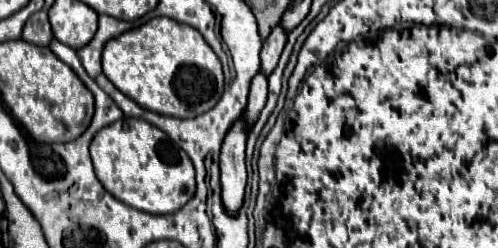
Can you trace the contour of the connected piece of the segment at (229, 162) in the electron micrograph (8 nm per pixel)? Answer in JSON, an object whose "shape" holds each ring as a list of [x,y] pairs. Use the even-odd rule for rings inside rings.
{"shape":[[[243,114],[229,128],[221,146],[221,196],[225,208],[233,214],[243,202],[247,170],[245,170],[245,140],[247,128],[243,128]]]}

